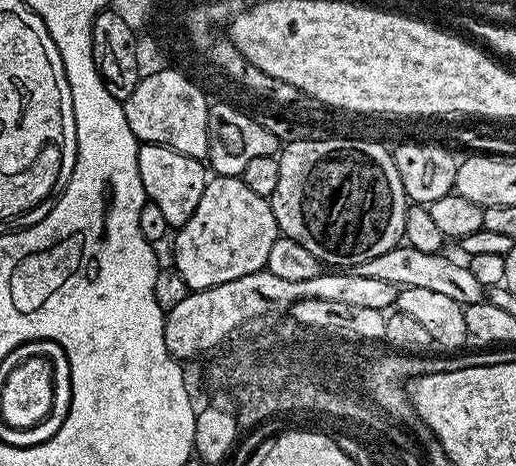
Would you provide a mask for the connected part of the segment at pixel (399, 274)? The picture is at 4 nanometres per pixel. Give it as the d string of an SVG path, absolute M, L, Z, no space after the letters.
M399 244L384 252L384 256L376 256L357 266L356 273L369 276L372 280L388 280L388 284L399 288L429 288L431 292L441 292L443 296L462 303L463 307L483 301L484 298L484 287L476 280L469 265L462 263L461 266L446 252L419 252L416 248Z

